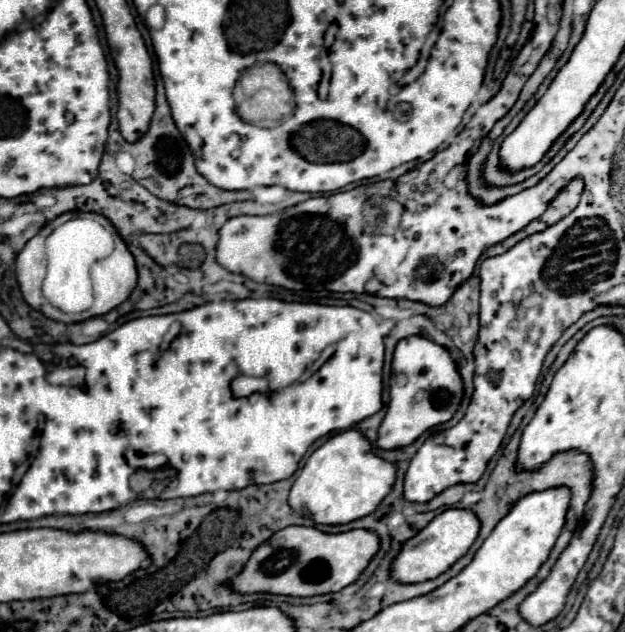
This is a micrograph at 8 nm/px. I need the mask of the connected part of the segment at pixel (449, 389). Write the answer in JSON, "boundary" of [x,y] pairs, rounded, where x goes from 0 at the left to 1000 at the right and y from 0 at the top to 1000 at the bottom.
{"boundary":[[[674,532],[645,535],[632,547],[629,592],[622,604],[622,646],[606,674],[603,706],[610,712],[635,712],[664,699],[683,677],[725,661],[741,630],[741,604],[718,557]]]}

